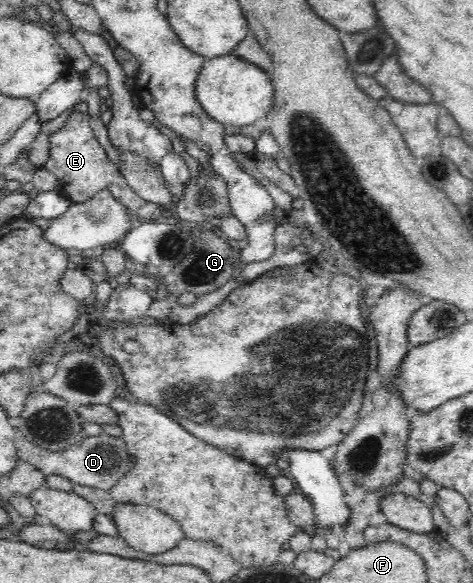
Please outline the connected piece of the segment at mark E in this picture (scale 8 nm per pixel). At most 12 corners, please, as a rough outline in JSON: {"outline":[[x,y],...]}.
{"outline":[[74,112],[50,136],[43,167],[72,202],[109,190],[138,222],[159,221],[163,205],[128,186]]}

